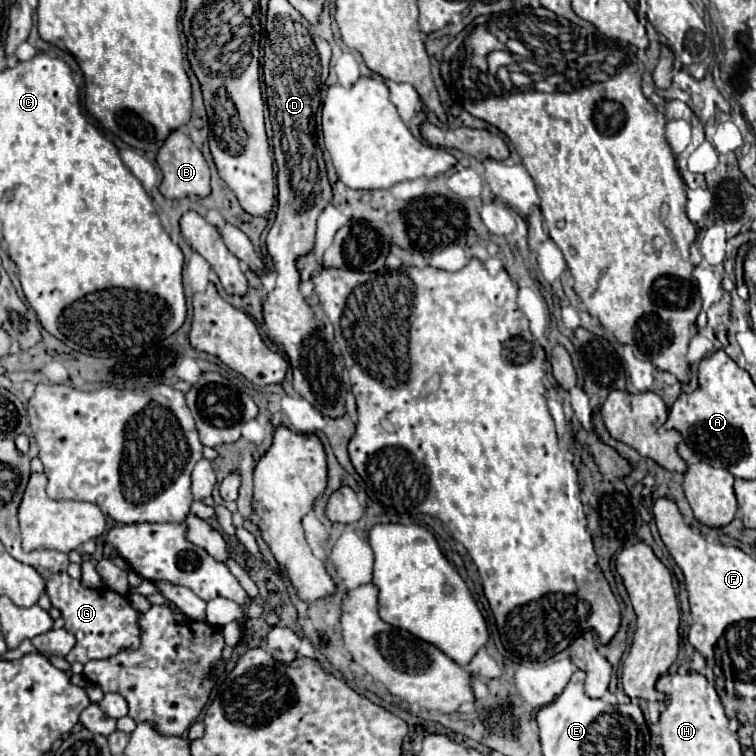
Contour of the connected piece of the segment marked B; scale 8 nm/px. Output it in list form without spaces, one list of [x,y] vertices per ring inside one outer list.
[[[176,130],[168,136],[168,142],[158,152],[158,166],[164,174],[164,180],[160,184],[160,192],[166,198],[186,198],[186,196],[208,196],[210,194],[210,168],[204,160],[202,152],[194,146],[188,134]]]

